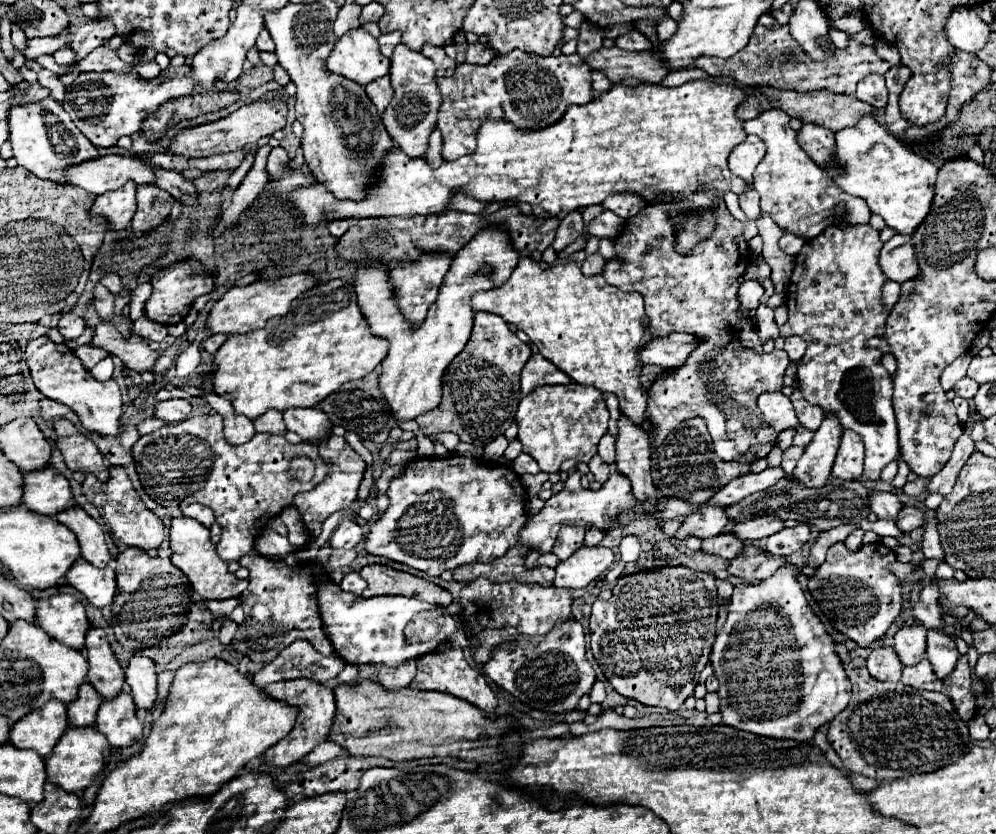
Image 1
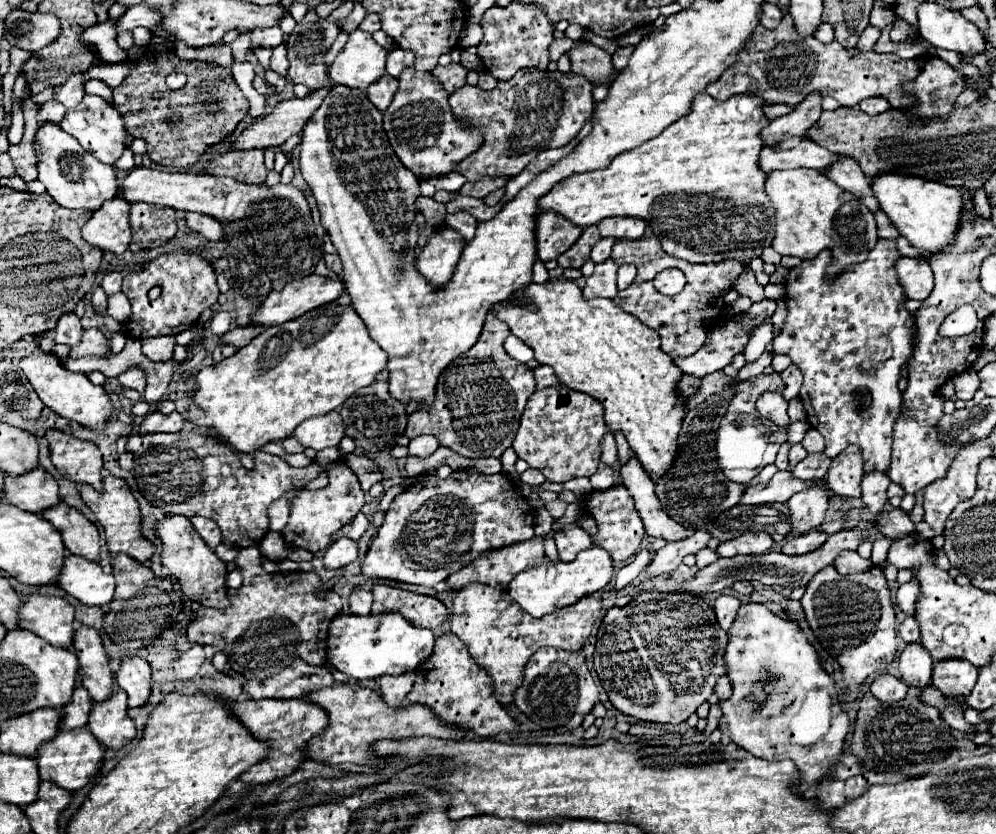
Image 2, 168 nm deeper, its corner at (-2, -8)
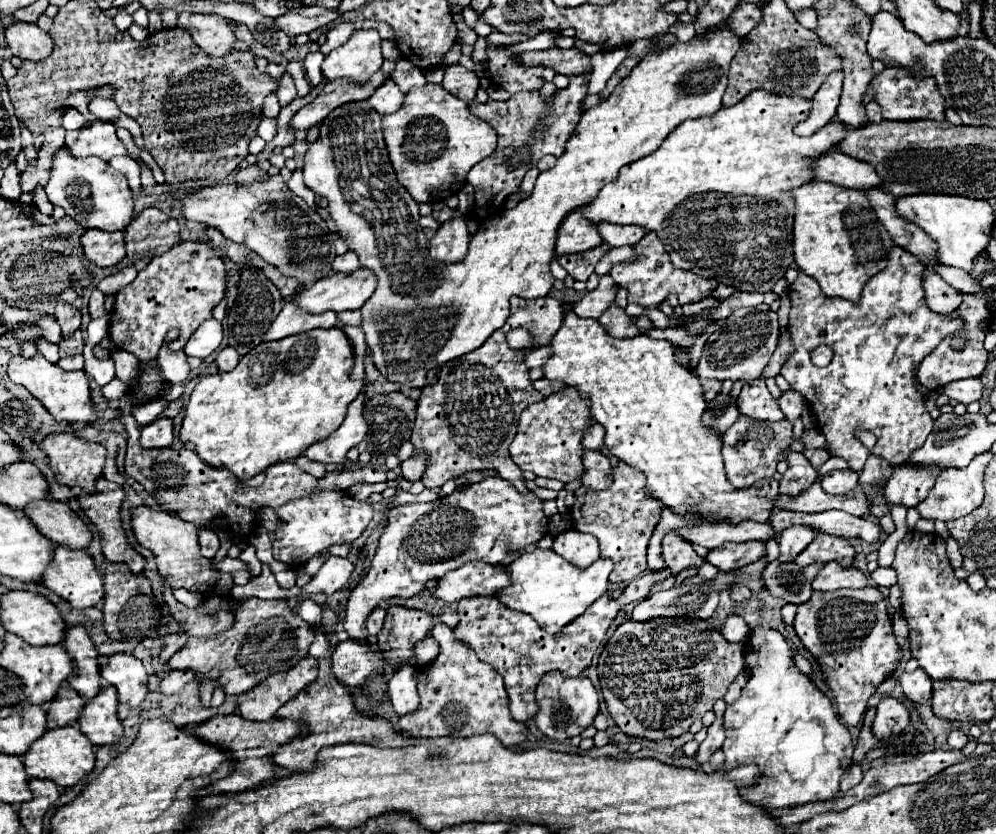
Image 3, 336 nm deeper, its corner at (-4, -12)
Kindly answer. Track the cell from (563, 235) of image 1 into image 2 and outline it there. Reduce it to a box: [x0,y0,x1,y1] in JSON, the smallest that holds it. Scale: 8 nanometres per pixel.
[557,226,601,268]

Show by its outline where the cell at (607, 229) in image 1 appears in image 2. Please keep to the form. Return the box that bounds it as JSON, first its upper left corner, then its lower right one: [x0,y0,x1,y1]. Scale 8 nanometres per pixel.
[591,238,615,264]

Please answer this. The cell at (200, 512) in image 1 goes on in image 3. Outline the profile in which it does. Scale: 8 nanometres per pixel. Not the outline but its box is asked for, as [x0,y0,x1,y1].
[199,528,219,558]

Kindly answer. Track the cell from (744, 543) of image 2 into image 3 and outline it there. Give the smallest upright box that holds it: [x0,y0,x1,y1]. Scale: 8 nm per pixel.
[707,540,765,572]

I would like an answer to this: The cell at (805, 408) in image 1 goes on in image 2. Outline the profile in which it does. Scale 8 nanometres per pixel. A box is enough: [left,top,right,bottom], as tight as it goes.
[801,428,825,454]

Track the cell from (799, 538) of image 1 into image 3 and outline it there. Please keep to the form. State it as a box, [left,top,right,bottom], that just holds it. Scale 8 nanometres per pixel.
[795,534,855,564]

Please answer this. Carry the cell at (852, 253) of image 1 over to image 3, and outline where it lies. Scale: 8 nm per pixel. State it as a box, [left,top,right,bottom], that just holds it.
[781,246,965,472]

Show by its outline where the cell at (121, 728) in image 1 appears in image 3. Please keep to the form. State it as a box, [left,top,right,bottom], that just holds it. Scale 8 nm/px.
[79,684,123,744]

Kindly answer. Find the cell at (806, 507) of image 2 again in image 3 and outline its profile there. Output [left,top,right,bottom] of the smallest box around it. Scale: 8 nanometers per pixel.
[779,524,819,560]

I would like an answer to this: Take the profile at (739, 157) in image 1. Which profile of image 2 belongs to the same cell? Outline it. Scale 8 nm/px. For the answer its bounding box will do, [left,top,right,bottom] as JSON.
[759,136,839,172]

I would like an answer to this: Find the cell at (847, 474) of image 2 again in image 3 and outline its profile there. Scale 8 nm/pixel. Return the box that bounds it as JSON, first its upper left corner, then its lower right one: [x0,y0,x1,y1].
[821,468,859,494]

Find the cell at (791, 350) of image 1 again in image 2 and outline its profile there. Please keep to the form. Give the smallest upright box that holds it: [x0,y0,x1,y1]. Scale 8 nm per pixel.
[781,364,803,402]

